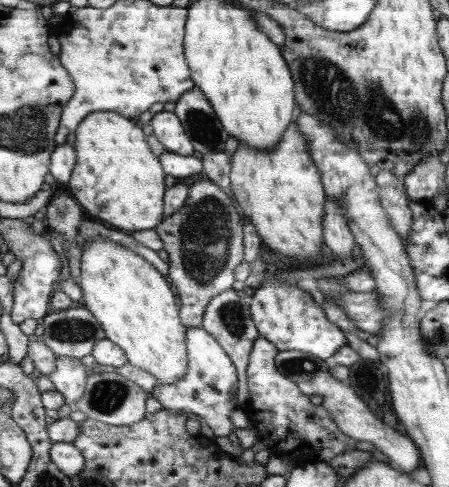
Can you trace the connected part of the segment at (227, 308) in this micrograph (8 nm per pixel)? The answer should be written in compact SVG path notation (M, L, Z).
M233 289L220 293L207 304L201 326L215 337L223 349L228 349L228 357L232 356L232 360L236 360L236 368L240 368L240 376L237 376L240 380L247 375L247 366L254 342L260 337L252 320L251 300L250 296L240 295Z

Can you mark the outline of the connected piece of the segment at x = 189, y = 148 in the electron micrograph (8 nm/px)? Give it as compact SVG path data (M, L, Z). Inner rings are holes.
M162 110L154 114L149 124L152 125L154 136L168 152L180 156L194 154L194 143L175 112Z

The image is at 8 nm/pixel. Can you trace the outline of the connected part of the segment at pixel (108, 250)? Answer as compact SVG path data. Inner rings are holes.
M97 238L83 250L82 281L84 306L104 325L108 339L127 351L130 363L151 372L156 384L176 383L190 370L187 332L178 318L172 286L155 266L114 240Z

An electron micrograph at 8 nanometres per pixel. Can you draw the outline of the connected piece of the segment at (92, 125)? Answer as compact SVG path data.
M100 111L84 119L77 134L79 163L74 178L68 184L68 191L80 201L92 216L98 216L116 228L130 234L155 229L165 214L162 214L162 196L167 192L164 186L164 172L159 157L150 152L146 134L136 126L137 121L116 111Z

